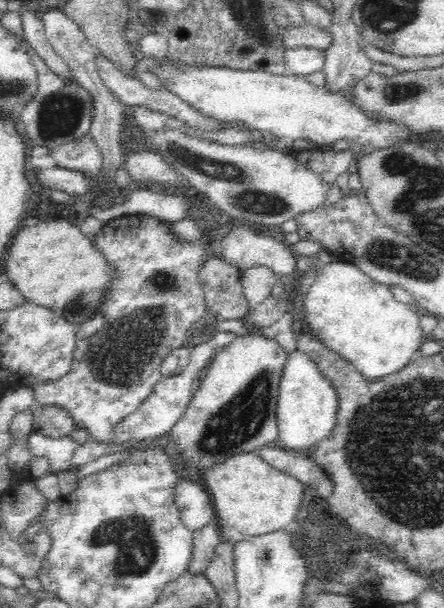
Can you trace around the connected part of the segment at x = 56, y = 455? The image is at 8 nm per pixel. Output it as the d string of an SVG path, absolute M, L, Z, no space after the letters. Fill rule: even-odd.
M32 432L29 435L31 457L46 457L49 462L48 471L53 473L73 469L71 458L79 443L69 434L56 438L45 437Z

